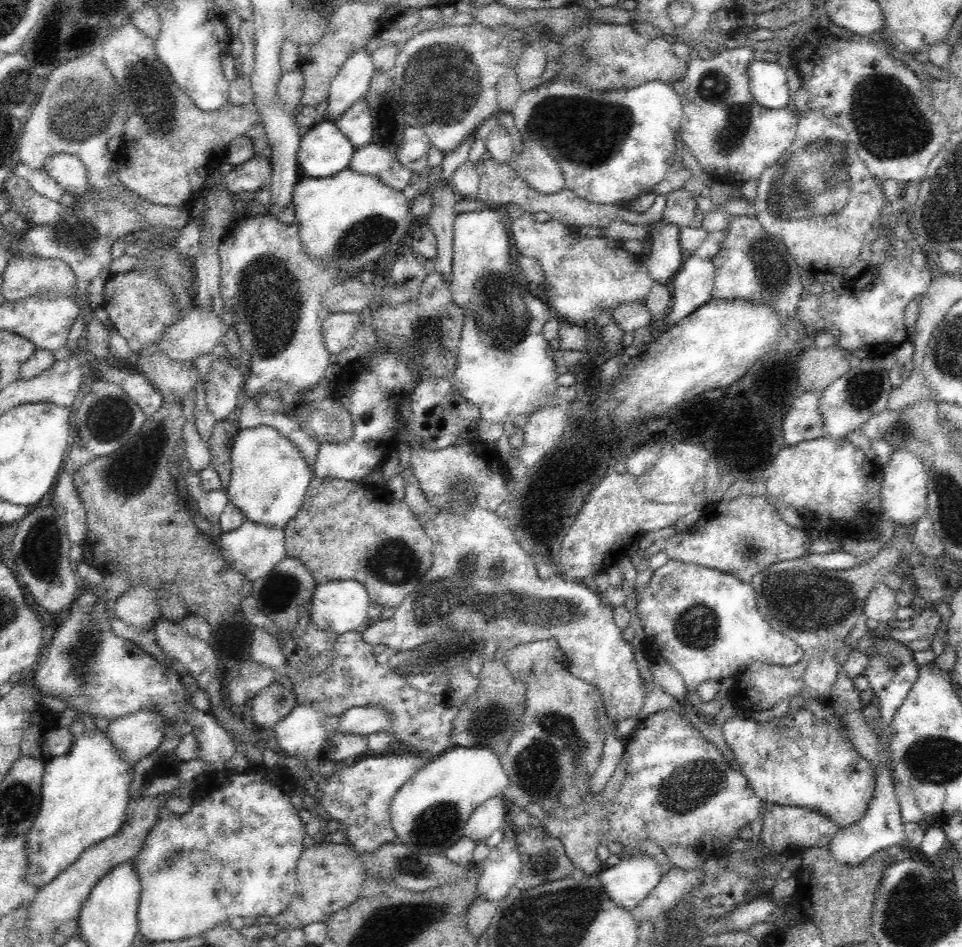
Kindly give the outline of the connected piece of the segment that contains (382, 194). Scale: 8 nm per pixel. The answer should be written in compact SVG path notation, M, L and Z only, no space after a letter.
M350 168L330 176L330 178L301 178L294 185L292 203L295 210L295 222L298 225L300 242L312 257L324 260L328 266L338 266L357 276L369 262L378 262L386 252L398 252L398 246L406 238L408 214L411 214L412 201L408 201L402 191L394 190L380 182L374 176L358 174Z

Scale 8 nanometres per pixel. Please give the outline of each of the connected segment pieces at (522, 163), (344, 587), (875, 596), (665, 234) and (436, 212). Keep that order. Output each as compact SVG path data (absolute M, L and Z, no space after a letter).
M526 144L513 169L531 189L552 194L565 188L564 175L556 160L540 144Z
M344 579L316 585L311 598L310 616L318 629L336 632L339 636L354 630L362 630L369 618L369 598L366 587L356 580Z
M876 584L864 604L863 613L869 620L876 620L884 623L893 623L895 612L899 609L896 602L896 593L892 588L882 584Z
M664 222L658 223L658 226L655 226L652 235L649 236L651 239L651 248L648 254L642 255L642 260L646 257L644 265L648 269L650 276L657 280L657 282L666 283L670 276L674 276L680 265L684 262L685 257L683 250L680 246L680 227L674 224L666 224Z
M442 177L430 183L428 192L431 193L432 207L426 228L432 230L437 238L436 256L432 262L436 272L449 284L453 257L453 222L459 215L454 206L460 195Z

